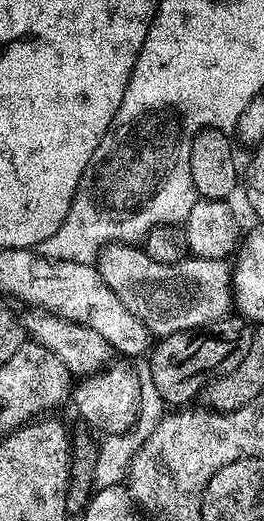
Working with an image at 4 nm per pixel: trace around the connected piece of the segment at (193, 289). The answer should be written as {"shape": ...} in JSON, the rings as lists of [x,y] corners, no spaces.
{"shape":[[[109,243],[94,260],[97,274],[105,286],[126,305],[152,337],[173,335],[179,331],[198,331],[224,318],[230,300],[230,280],[226,261],[183,257],[176,263],[154,261],[139,246]]]}

